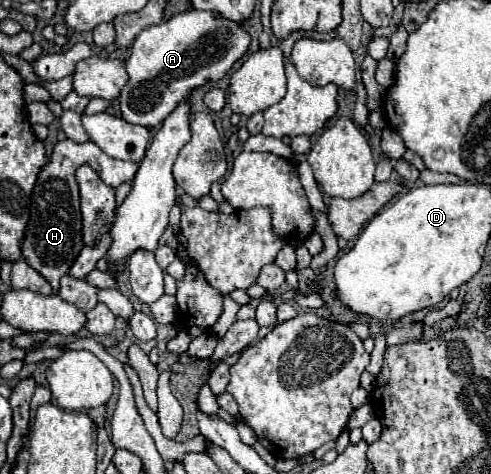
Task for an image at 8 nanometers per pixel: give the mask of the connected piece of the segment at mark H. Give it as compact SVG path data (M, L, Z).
M63 140L57 142L53 148L53 154L49 162L41 168L35 188L33 188L33 198L31 198L31 220L27 224L25 240L23 240L23 258L25 262L35 268L57 292L59 288L59 278L69 272L69 266L73 264L75 256L83 248L81 240L81 218L77 218L77 210L67 208L67 198L69 198L69 184L75 186L75 170L81 164L89 164L105 184L117 188L123 182L131 182L135 172L137 172L137 162L131 160L115 160L107 156L97 144L93 142L83 142L77 144L73 140Z

